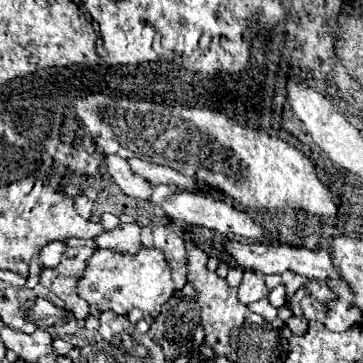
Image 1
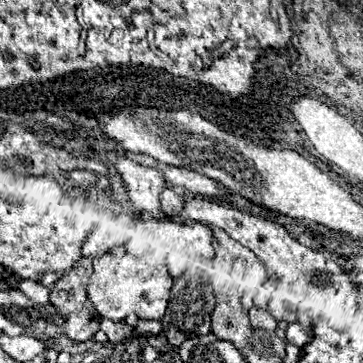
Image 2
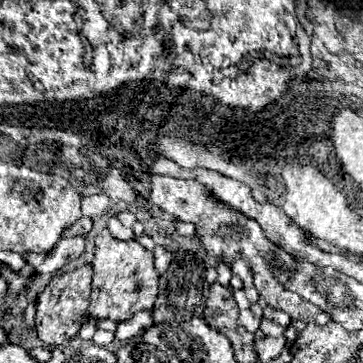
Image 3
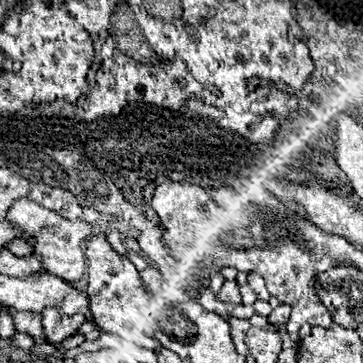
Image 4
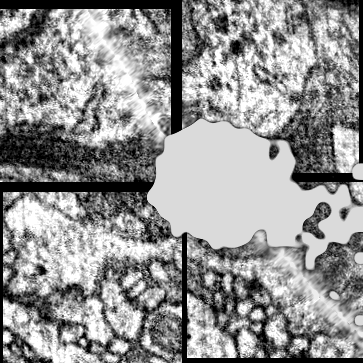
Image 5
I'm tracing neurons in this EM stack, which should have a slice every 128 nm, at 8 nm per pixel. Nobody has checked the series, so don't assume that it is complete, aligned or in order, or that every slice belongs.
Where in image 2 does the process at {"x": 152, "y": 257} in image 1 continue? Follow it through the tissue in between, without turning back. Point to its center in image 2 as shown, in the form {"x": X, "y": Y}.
{"x": 120, "y": 287}

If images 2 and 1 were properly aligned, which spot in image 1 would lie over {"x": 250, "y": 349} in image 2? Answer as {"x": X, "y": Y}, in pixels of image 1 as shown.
{"x": 242, "y": 344}

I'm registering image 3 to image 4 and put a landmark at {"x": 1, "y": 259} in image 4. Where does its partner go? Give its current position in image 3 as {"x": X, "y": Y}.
{"x": 14, "y": 254}

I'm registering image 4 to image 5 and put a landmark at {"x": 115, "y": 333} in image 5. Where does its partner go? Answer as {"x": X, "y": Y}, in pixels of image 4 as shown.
{"x": 103, "y": 325}

